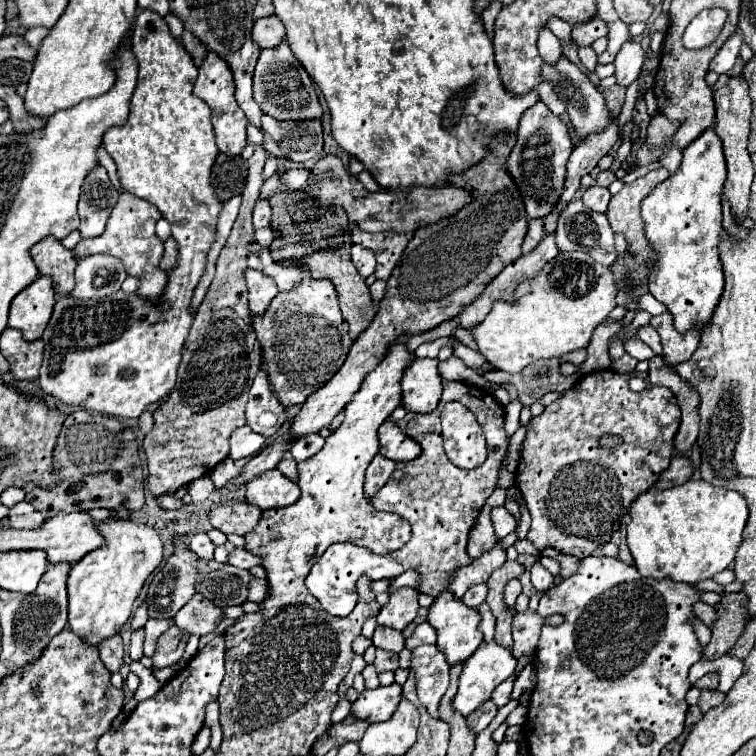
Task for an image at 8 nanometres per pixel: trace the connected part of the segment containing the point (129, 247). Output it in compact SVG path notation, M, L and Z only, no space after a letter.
M123 192L119 196L117 206L111 212L111 218L107 222L107 230L97 238L81 240L73 252L77 258L85 258L89 254L119 256L127 268L127 274L137 276L141 280L137 294L155 302L155 300L159 300L159 294L163 292L163 288L167 284L167 272L163 272L159 268L159 260L163 256L163 242L155 234L155 224L159 218L161 218L161 212L153 204L133 196L129 192Z

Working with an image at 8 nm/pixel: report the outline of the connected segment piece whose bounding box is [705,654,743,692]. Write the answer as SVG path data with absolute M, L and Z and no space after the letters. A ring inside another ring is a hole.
M725 654L717 660L707 660L705 664L711 664L711 672L717 672L719 674L719 690L721 692L729 692L735 684L735 680L741 676L743 672L743 660L731 656L731 654Z

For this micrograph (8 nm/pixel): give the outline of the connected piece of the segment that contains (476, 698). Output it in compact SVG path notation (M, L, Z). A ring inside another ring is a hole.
M491 640L491 642L483 642L473 656L469 656L467 662L463 662L463 672L459 676L459 692L453 700L453 708L457 712L461 712L463 716L469 716L479 704L483 704L485 700L491 698L491 692L503 682L507 680L513 672L515 672L515 664L517 660L511 654L511 648L503 648L499 646L499 642Z

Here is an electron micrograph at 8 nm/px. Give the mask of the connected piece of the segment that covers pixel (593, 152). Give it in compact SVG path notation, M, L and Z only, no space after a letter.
M611 122L611 126L599 134L589 136L587 140L583 140L571 154L569 162L567 162L567 176L565 176L565 186L563 186L563 196L559 198L559 204L555 206L555 212L551 212L551 216L545 218L545 236L553 234L557 230L557 220L561 216L561 212L565 210L565 206L571 202L571 198L575 196L575 192L579 190L581 178L585 174L589 174L597 162L613 148L613 144L619 140L617 134L617 122Z

